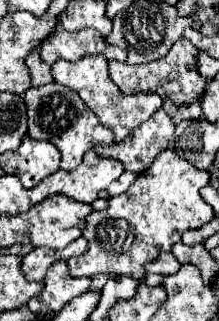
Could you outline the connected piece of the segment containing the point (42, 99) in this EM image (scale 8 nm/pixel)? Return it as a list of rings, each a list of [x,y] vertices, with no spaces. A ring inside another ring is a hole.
[[[48,83],[42,87],[30,87],[24,93],[26,113],[28,113],[28,135],[32,139],[44,139],[58,147],[62,153],[62,169],[72,171],[82,163],[82,157],[88,149],[98,143],[112,143],[114,133],[110,127],[102,125],[98,117],[86,107],[86,103],[68,87],[58,83]]]

